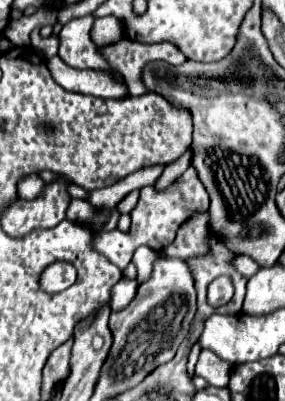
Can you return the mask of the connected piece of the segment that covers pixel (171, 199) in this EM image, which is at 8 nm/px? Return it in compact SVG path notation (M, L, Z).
M188 167L174 183L170 183L162 191L158 191L154 185L142 187L140 201L134 207L134 211L130 213L132 215L130 229L126 233L122 233L120 229L102 231L100 239L96 239L96 249L100 253L104 253L116 267L126 269L138 247L146 245L154 251L164 251L176 239L180 225L186 223L196 213L206 213L208 205L210 205L210 197L208 197L208 191L204 189L204 185L200 183L198 171L194 167Z

